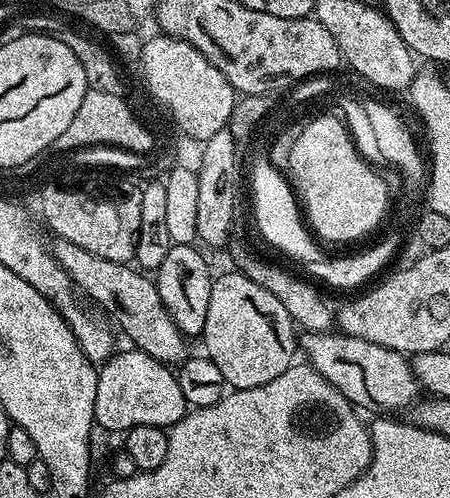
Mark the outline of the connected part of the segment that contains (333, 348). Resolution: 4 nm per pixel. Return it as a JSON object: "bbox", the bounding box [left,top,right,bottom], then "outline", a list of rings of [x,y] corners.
{"bbox":[300,331,420,415],"outline":[[[341,331],[303,332],[300,337],[300,349],[302,353],[306,352],[305,360],[311,367],[320,375],[324,375],[324,379],[328,379],[328,383],[332,383],[332,387],[336,387],[336,391],[344,394],[355,407],[361,407],[363,410],[364,408],[378,409],[374,411],[394,415],[397,414],[397,409],[409,410],[414,402],[419,400],[420,386],[418,380],[414,378],[414,372],[405,353],[397,353],[388,347],[380,347],[380,343],[368,343],[368,339],[350,337]]]}

